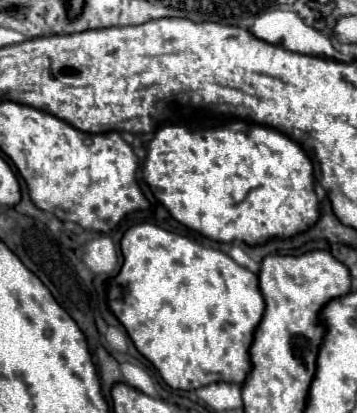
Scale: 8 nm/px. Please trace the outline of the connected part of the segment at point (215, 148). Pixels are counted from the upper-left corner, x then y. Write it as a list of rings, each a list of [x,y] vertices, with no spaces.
[[[208,120],[204,124],[170,124],[170,126],[160,126],[154,134],[154,140],[148,144],[148,156],[144,162],[144,180],[152,188],[154,196],[168,208],[168,212],[184,226],[188,226],[194,232],[200,232],[202,236],[216,240],[216,242],[246,242],[248,246],[260,246],[266,244],[272,238],[292,238],[300,232],[306,232],[310,226],[314,226],[320,218],[320,200],[314,192],[314,168],[308,158],[308,154],[290,138],[284,134],[278,134],[276,130],[270,130],[266,126],[250,126],[246,122],[230,120],[230,122],[218,122],[218,120]]]

